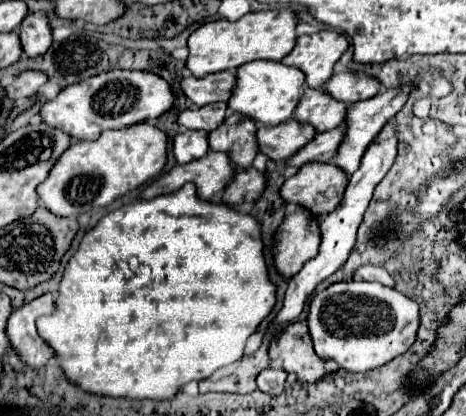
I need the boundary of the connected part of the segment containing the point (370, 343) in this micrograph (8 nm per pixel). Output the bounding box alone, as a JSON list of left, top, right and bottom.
[308,281,420,373]

